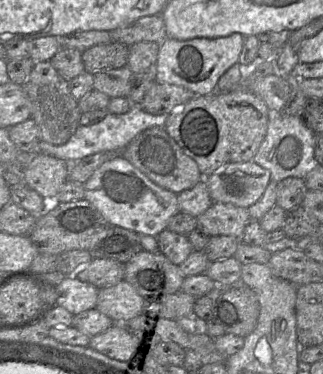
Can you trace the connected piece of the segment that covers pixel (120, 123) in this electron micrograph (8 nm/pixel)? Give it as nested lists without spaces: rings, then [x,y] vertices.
[[[133,106],[123,114],[108,113],[103,120],[97,123],[90,125],[80,124],[75,134],[63,145],[53,145],[40,141],[38,151],[71,164],[98,152],[121,153],[142,131],[156,126],[164,126],[167,116],[168,114],[154,115],[146,112],[140,106]]]

